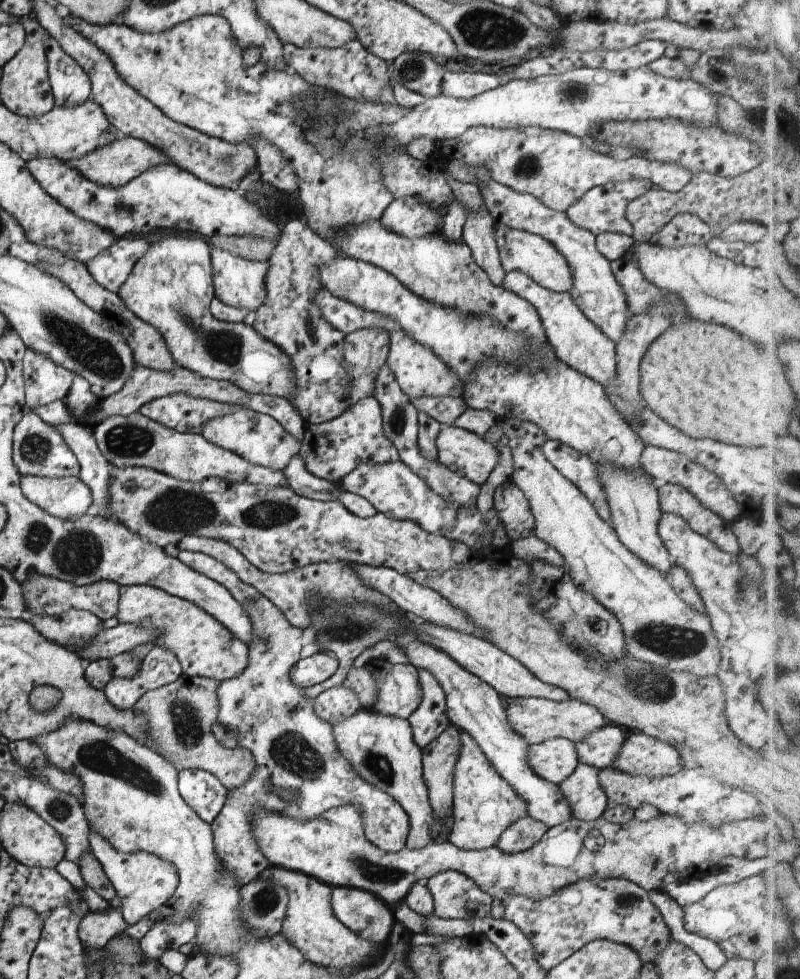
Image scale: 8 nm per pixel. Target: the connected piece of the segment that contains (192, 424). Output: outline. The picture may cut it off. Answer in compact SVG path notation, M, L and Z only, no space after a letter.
M173 393L164 397L151 399L149 402L146 402L145 404L143 404L143 406L139 408L139 411L143 416L146 416L151 420L154 420L155 422L161 423L163 424L163 426L172 428L177 432L195 433L199 435L201 432L203 423L205 421L228 415L229 413L238 411L239 409L245 409L245 408L241 408L241 406L233 403L229 404L229 403L217 402L216 400L208 399L207 397L203 397L203 398L192 397L191 395L188 395L185 393Z

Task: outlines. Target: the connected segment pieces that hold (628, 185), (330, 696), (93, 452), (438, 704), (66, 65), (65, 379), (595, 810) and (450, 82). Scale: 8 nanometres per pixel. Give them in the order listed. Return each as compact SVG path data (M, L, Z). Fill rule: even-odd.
M631 179L622 183L607 183L593 187L567 208L565 214L575 226L588 230L591 234L619 233L631 238L632 225L624 217L626 204L651 188L653 188L652 182L643 179Z
M344 685L329 687L312 698L313 712L327 724L334 725L360 708L356 694Z
M75 420L55 425L53 428L62 436L77 459L80 468L78 477L87 485L91 493L91 512L115 520L110 516L107 505L108 480L113 466L95 446L92 429Z
M425 669L418 670L422 697L417 708L406 718L410 724L412 739L419 748L427 746L450 724L446 717L443 691L437 681Z
M45 36L43 46L47 59L48 85L54 106L75 107L85 102L90 93L88 76L68 54L63 52L53 37Z
M25 349L22 358L24 410L63 399L72 383L74 373L45 355Z
M578 762L574 771L557 785L561 796L566 799L570 808L571 818L578 821L592 821L602 816L602 812L607 808L606 794L599 786L597 775L598 769Z
M445 70L440 82L440 92L446 97L470 99L501 85L501 74L483 72L452 72Z

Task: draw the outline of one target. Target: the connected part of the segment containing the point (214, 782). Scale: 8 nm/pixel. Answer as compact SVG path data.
M181 769L176 787L185 804L209 824L218 815L227 796L223 784L210 772L201 769Z

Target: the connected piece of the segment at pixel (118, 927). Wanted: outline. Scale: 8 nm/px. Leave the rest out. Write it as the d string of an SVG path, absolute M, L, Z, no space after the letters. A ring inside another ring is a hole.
M111 907L100 913L85 912L77 927L82 948L101 950L109 939L125 930L122 914Z

